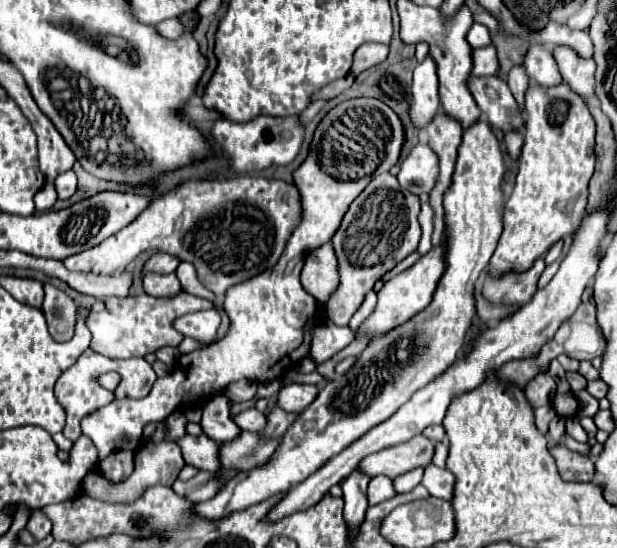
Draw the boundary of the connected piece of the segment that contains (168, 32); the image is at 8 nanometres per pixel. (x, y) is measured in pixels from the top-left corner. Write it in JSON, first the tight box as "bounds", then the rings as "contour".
{"bounds":[157,19,181,39],"contour":[[[173,19],[173,21],[163,21],[163,23],[159,23],[157,27],[157,33],[161,35],[161,37],[165,37],[165,39],[177,39],[179,35],[181,35],[181,23],[177,21],[177,19]]]}

